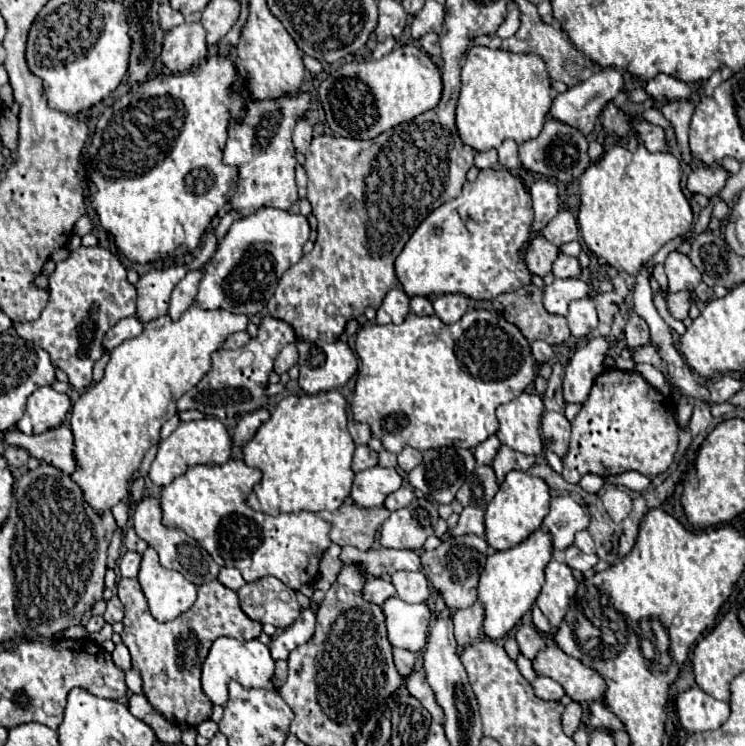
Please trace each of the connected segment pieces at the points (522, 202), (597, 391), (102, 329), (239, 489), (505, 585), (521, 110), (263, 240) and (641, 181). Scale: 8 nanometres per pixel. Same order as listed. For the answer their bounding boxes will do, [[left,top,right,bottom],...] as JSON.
[[395,169,531,299],[563,371,677,483],[13,245,137,391],[159,459,331,589],[479,529,551,641],[455,47,553,151],[195,209,309,315],[579,143,693,275]]

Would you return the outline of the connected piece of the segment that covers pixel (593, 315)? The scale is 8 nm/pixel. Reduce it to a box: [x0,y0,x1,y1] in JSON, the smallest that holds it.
[567,299,597,337]

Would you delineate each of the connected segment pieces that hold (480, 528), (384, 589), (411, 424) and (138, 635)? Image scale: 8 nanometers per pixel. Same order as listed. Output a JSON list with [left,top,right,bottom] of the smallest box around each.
[[449,507,485,537],[363,579,395,605],[351,309,535,453],[117,579,261,727]]

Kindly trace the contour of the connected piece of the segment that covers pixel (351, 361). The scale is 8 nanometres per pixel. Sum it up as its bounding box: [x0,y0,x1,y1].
[297,341,357,393]

